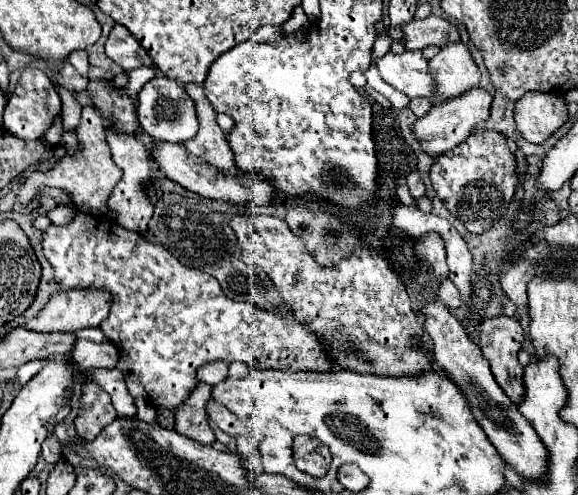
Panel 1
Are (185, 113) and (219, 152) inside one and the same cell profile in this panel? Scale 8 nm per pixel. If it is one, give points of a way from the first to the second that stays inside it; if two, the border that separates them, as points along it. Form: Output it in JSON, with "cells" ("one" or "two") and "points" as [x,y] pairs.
{"cells":"two","points":[[183,145],[186,141],[194,139],[199,129],[195,103],[186,93],[184,89],[185,84]]}

